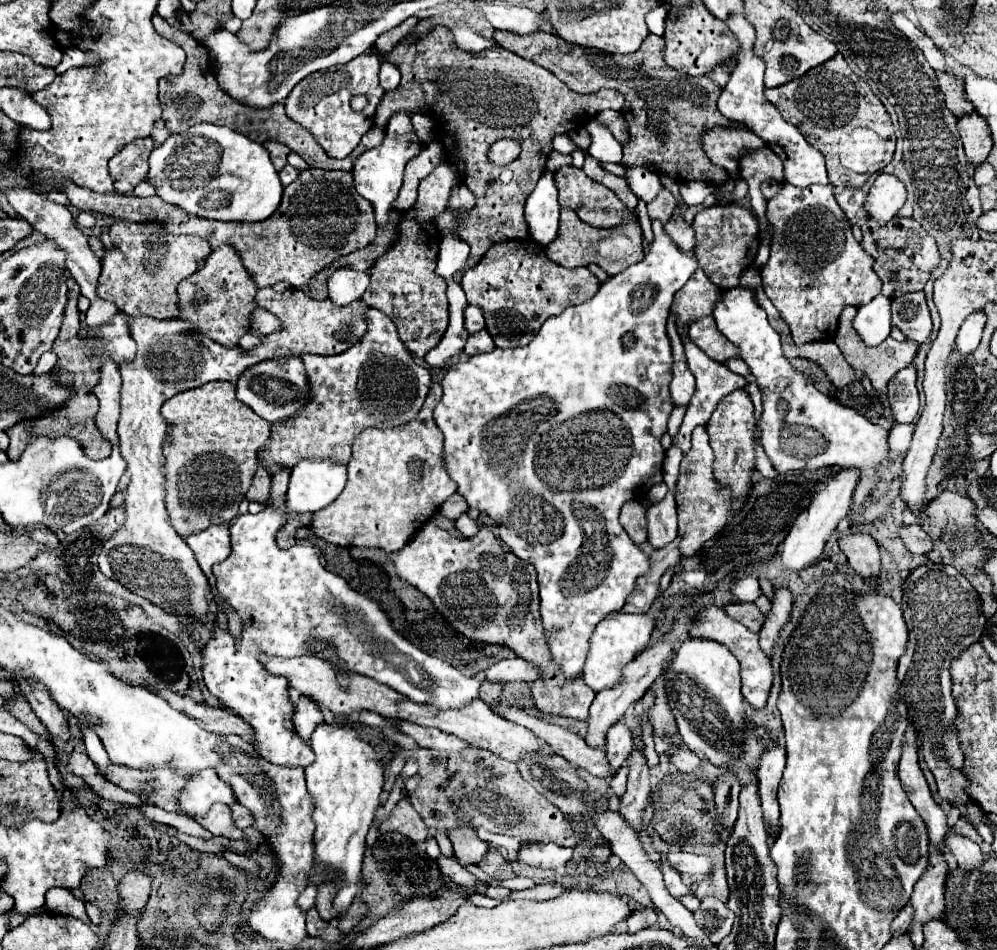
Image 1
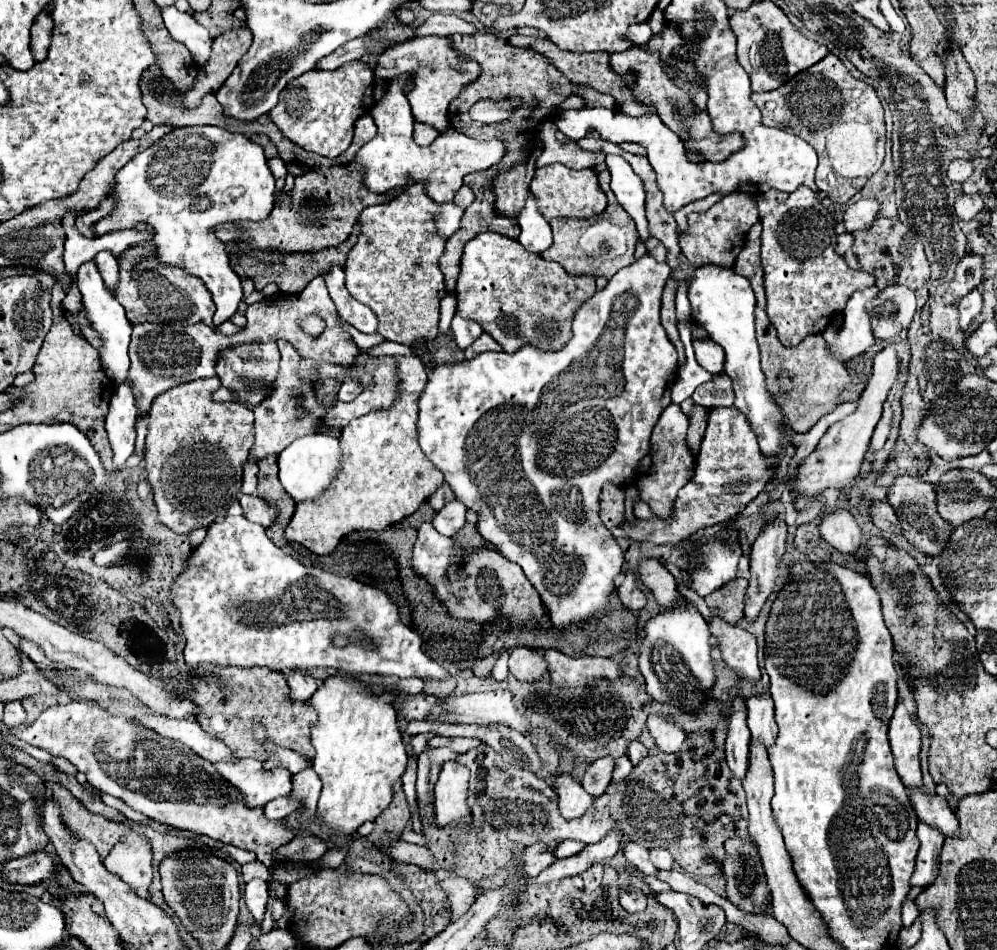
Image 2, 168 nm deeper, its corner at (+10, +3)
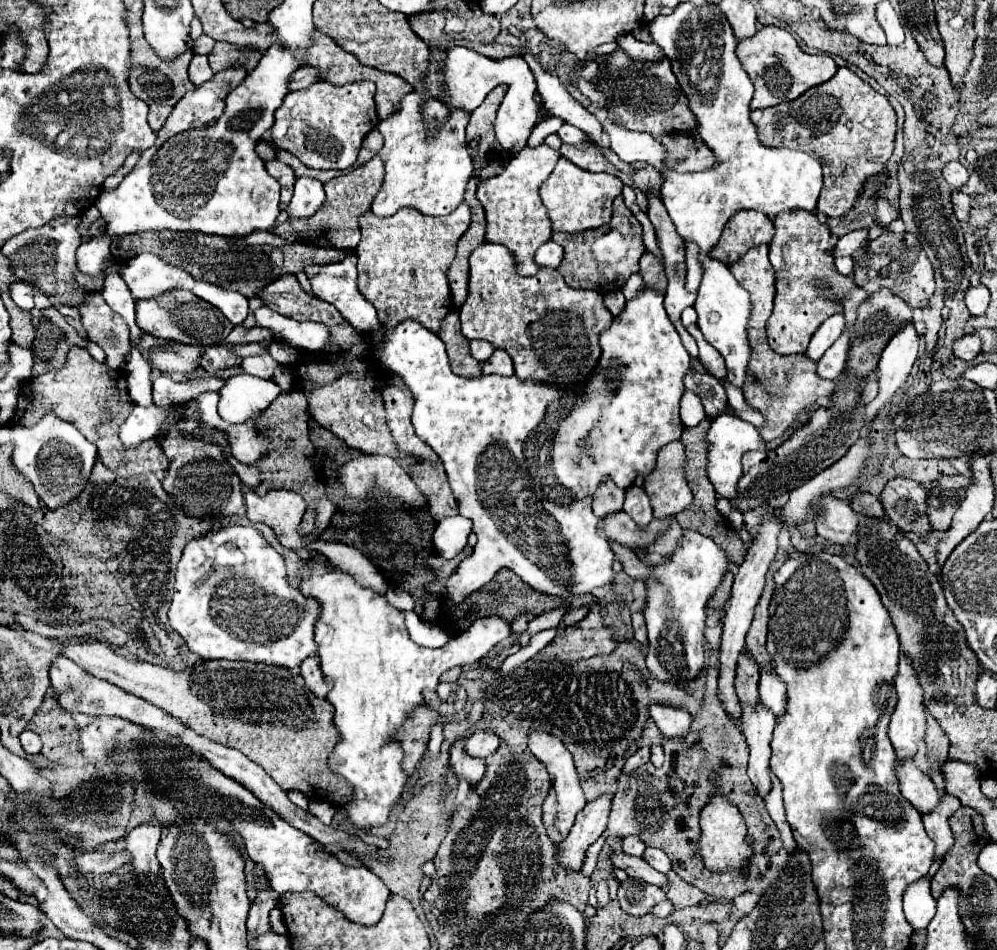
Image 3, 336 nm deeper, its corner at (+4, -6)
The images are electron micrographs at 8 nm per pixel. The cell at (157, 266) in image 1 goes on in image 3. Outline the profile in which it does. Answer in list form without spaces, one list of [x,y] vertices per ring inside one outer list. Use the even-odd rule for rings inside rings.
[[[174,289],[172,293],[162,293],[160,297],[148,301],[136,301],[136,325],[152,337],[188,345],[212,345],[226,339],[226,335],[232,331],[232,325],[228,325],[228,319],[216,307],[184,289]]]

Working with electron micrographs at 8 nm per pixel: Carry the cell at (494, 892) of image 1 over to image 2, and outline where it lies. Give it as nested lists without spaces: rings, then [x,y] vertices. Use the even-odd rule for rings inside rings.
[[[450,876],[450,878],[442,878],[438,880],[440,888],[446,892],[450,904],[452,904],[452,912],[454,912],[454,920],[464,914],[472,902],[474,902],[474,888],[460,876]]]

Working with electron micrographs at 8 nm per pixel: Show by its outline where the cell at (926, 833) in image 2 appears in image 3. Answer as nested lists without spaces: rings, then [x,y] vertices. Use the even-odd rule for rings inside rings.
[[[944,793],[942,795],[942,803],[928,815],[922,815],[924,821],[924,829],[928,833],[928,837],[936,843],[936,853],[934,853],[934,861],[942,859],[948,849],[952,847],[952,831],[948,825],[948,817],[960,807],[960,801],[956,801],[956,797]]]

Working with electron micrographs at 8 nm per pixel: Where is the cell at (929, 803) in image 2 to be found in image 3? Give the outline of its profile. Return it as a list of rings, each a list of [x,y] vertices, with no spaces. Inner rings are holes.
[[[898,761],[896,765],[896,773],[900,779],[900,791],[902,795],[922,813],[932,813],[932,809],[936,809],[936,805],[940,805],[940,793],[936,791],[934,783],[930,781],[930,777],[926,777],[914,761]]]

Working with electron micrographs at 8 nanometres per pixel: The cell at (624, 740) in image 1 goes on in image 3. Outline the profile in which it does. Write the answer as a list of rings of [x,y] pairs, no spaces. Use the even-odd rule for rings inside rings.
[[[612,793],[600,795],[594,801],[588,801],[586,807],[580,811],[580,819],[576,819],[572,831],[560,845],[556,847],[556,859],[568,871],[578,871],[584,861],[586,849],[604,833]]]

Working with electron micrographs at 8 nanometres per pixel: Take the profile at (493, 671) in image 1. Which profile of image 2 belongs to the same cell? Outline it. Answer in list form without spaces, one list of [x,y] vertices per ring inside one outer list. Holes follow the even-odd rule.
[[[514,648],[510,654],[510,672],[518,680],[536,680],[546,672],[548,662],[544,660],[544,648]]]

